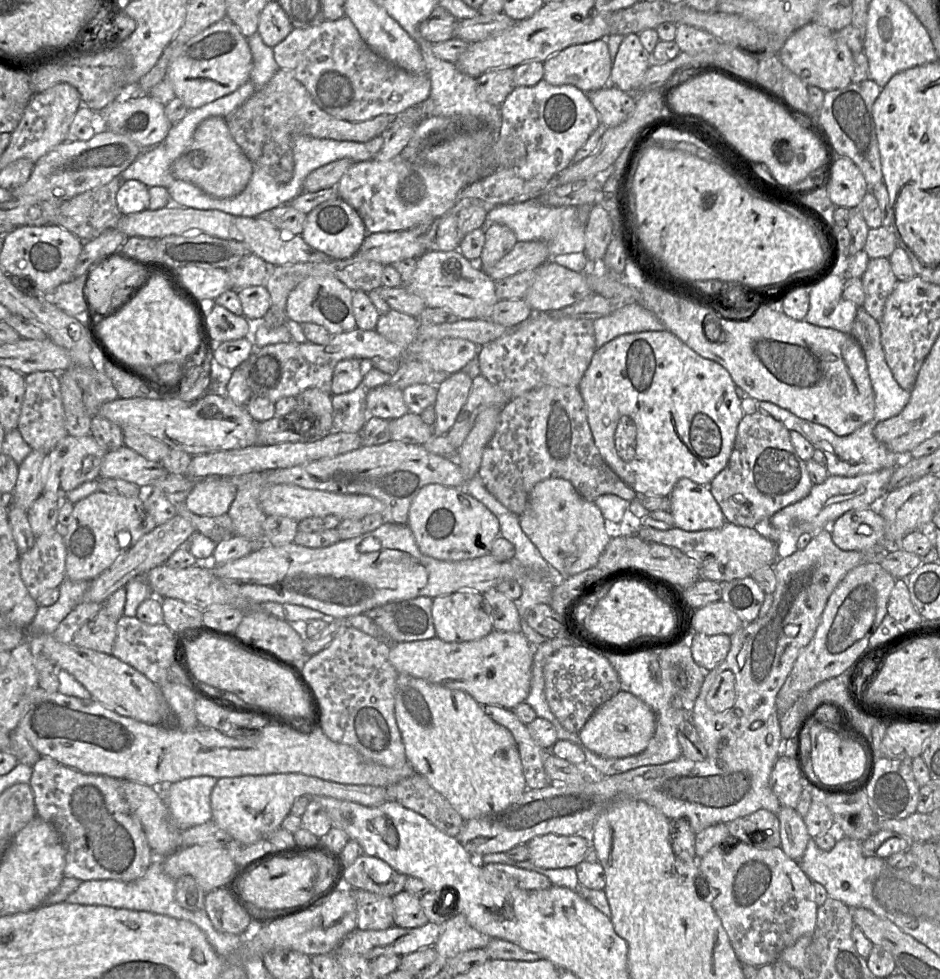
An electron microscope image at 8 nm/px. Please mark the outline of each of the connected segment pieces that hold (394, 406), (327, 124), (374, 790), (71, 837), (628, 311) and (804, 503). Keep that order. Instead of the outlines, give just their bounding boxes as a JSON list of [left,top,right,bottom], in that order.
[[365,384,409,421],[225,69,391,183],[210,773,386,844],[29,757,156,882],[593,303,667,349],[759,467,895,558]]

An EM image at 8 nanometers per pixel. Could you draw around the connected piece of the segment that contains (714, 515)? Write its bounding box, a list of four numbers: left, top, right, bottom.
[670,478,726,531]

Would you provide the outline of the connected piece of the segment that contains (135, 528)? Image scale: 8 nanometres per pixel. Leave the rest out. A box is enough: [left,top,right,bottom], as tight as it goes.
[61,491,156,581]

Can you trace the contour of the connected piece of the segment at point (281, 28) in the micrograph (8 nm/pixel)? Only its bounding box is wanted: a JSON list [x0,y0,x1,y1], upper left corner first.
[257,1,293,47]

